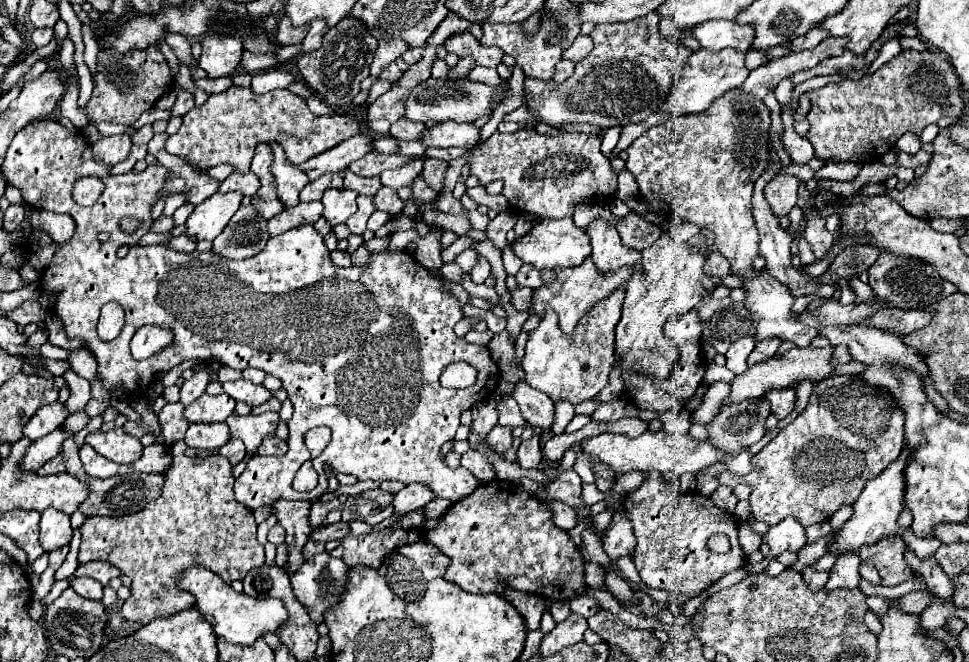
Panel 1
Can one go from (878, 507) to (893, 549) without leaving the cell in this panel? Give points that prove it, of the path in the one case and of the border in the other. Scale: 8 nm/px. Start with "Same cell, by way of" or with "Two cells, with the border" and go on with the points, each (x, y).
Two cells, with the border (858, 552), (862, 547), (872, 547), (873, 544), (889, 536), (901, 537), (906, 547)

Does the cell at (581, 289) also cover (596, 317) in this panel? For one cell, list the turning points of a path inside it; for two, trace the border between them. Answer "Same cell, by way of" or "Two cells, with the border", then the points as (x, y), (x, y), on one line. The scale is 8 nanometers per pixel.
Two cells, with the border (541, 317), (548, 310), (555, 311), (561, 330), (566, 333), (573, 333), (585, 312), (588, 312), (595, 304), (610, 296), (613, 290), (624, 287)

